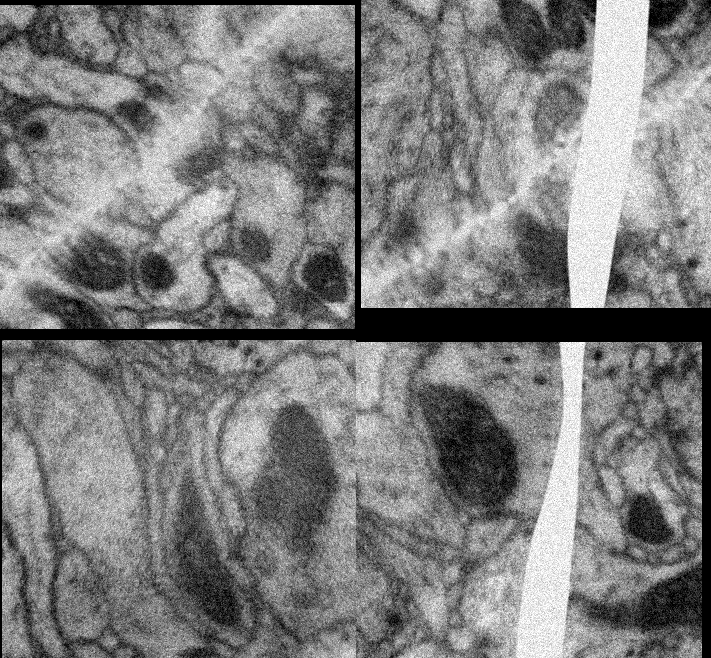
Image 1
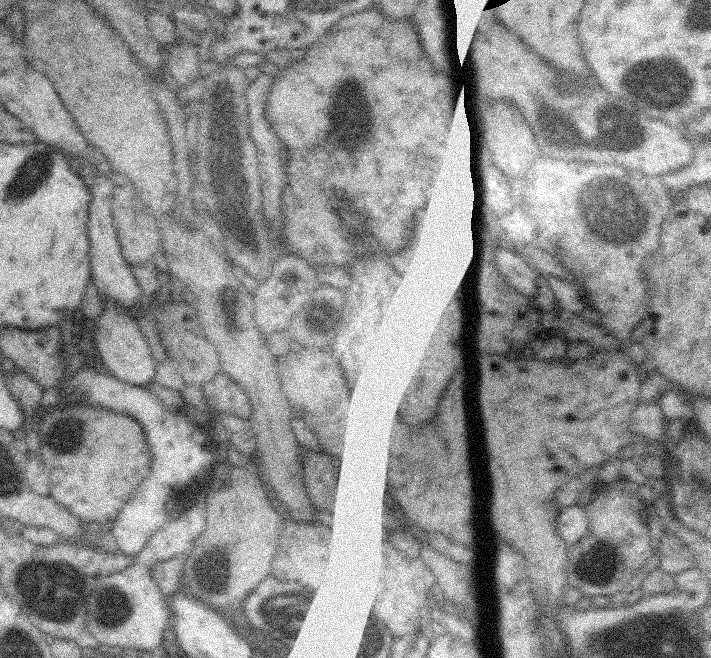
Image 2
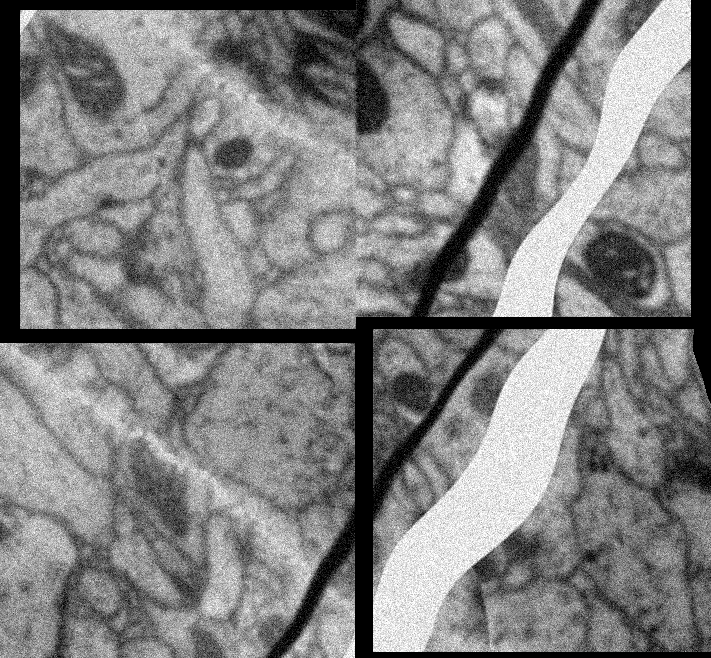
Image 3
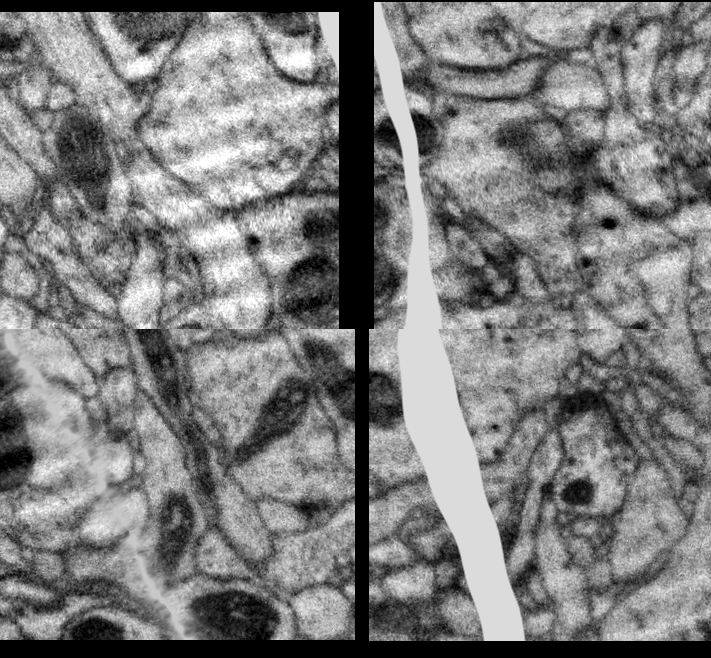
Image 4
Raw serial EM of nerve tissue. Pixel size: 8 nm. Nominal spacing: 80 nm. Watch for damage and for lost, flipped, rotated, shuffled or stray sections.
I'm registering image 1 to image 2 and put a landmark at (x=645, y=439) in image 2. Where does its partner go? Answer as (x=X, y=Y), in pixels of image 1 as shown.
(x=649, y=397)

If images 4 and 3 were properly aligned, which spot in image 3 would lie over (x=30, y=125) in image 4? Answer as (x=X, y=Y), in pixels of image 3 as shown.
(x=101, y=442)

